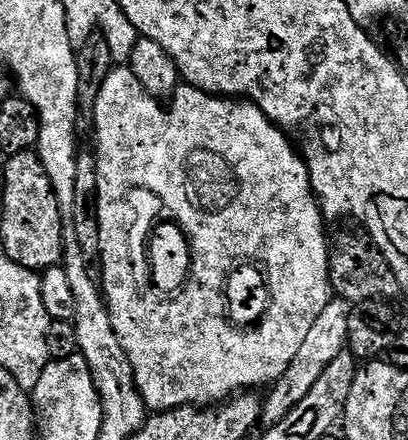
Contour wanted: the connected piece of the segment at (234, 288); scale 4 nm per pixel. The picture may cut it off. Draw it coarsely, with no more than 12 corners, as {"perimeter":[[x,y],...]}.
{"perimeter":[[129,67],[100,285],[147,410],[273,386],[332,299],[301,152]]}

